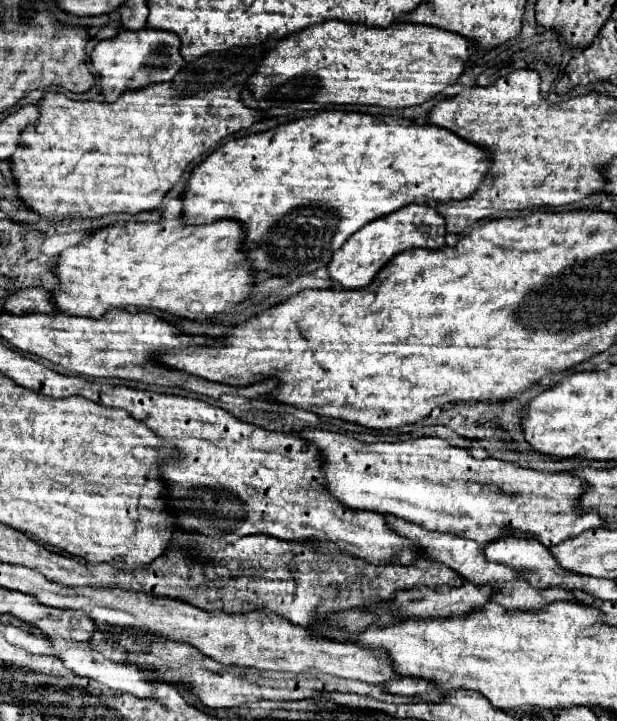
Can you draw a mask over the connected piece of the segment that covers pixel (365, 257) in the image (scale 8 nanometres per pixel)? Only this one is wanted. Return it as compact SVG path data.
M411 204L405 209L397 209L397 213L389 213L389 217L379 217L359 229L349 237L349 241L333 253L333 261L329 261L329 277L337 281L343 289L363 289L367 287L375 275L395 257L407 249L441 249L445 245L445 219L437 213L435 207Z

